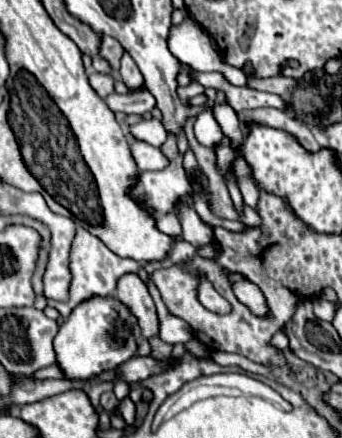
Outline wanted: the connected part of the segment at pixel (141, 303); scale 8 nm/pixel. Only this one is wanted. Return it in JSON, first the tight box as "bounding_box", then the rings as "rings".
{"bounding_box":[116,273,158,337],"rings":[[[126,273],[118,279],[116,297],[124,301],[132,313],[136,313],[144,337],[158,335],[158,315],[154,301],[146,289],[146,283],[136,273]]]}

